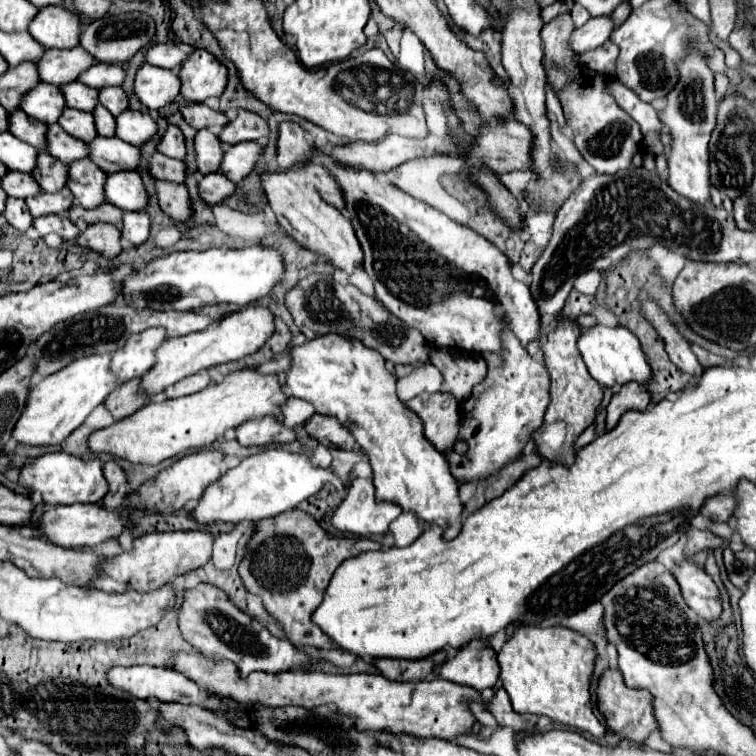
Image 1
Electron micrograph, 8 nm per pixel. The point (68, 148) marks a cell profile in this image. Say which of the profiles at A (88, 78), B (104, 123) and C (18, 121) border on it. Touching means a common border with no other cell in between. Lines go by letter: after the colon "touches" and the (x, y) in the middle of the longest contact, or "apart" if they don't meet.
A: apart
B: apart
C: touches (44, 137)

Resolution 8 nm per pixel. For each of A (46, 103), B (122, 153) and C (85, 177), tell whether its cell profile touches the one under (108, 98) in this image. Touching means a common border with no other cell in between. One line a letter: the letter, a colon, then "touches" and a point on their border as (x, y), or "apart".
A: apart
B: apart
C: apart

